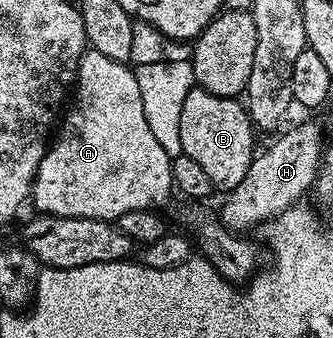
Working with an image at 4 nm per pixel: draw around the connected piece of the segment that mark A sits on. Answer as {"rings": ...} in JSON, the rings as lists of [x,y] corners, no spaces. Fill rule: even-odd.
{"rings":[[[88,48],[79,59],[79,67],[76,71],[76,82],[73,91],[75,99],[68,106],[64,114],[63,132],[59,135],[59,140],[54,140],[53,145],[48,146],[47,152],[43,155],[41,165],[35,174],[35,184],[31,187],[31,199],[35,203],[35,211],[45,215],[60,215],[61,217],[89,217],[90,219],[106,219],[108,221],[118,221],[125,213],[133,213],[133,209],[163,209],[167,203],[167,198],[173,195],[171,161],[172,158],[167,155],[162,148],[160,141],[154,137],[149,127],[147,117],[144,111],[139,83],[137,83],[134,70],[124,63],[113,61],[112,58],[105,57],[103,53],[97,53],[96,50]]]}

